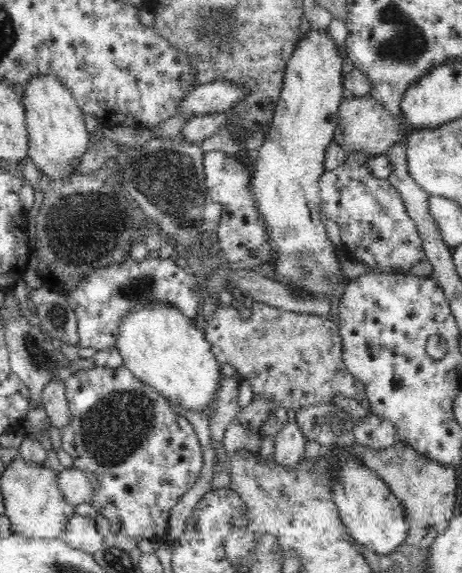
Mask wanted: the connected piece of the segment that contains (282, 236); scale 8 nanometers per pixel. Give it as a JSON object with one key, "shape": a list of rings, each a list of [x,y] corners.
{"shape":[[[311,29],[304,35],[286,67],[284,86],[272,113],[271,125],[266,130],[263,145],[259,148],[259,155],[252,163],[254,167],[254,196],[258,198],[258,205],[265,221],[267,221],[270,236],[274,240],[274,250],[278,257],[274,263],[278,282],[284,282],[298,288],[308,290],[314,294],[328,294],[340,299],[344,285],[339,281],[339,265],[337,255],[340,253],[326,234],[326,227],[322,222],[324,215],[320,210],[319,181],[325,172],[324,160],[326,151],[333,142],[335,131],[339,123],[340,105],[345,99],[344,74],[342,71],[342,57],[334,42],[326,31]]]}

